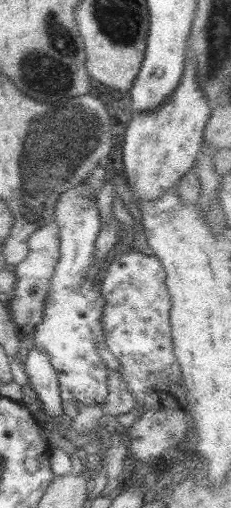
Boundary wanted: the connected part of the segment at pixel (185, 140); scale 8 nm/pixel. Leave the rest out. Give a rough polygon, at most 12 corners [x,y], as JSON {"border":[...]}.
{"border":[[191,51],[163,107],[135,112],[122,158],[138,205],[194,170],[211,109]]}

